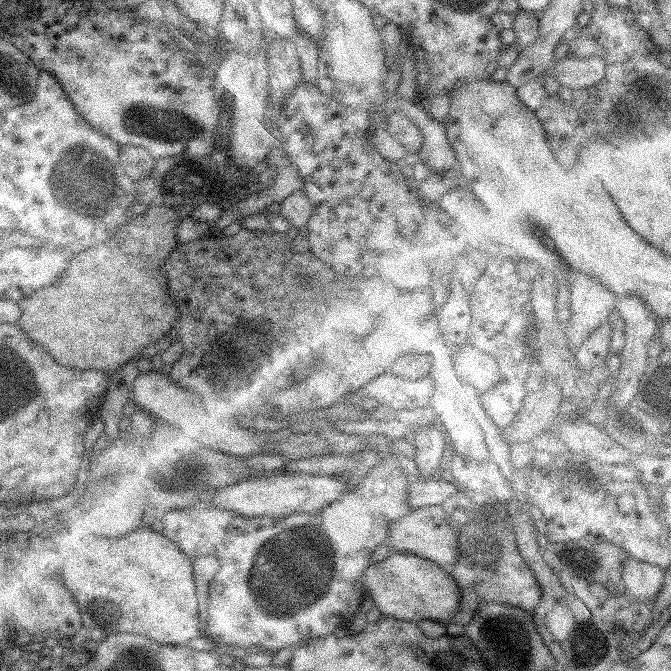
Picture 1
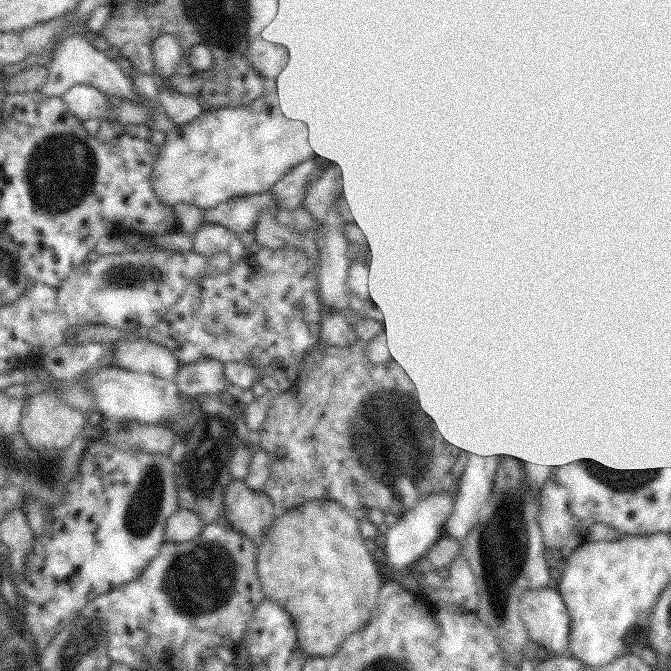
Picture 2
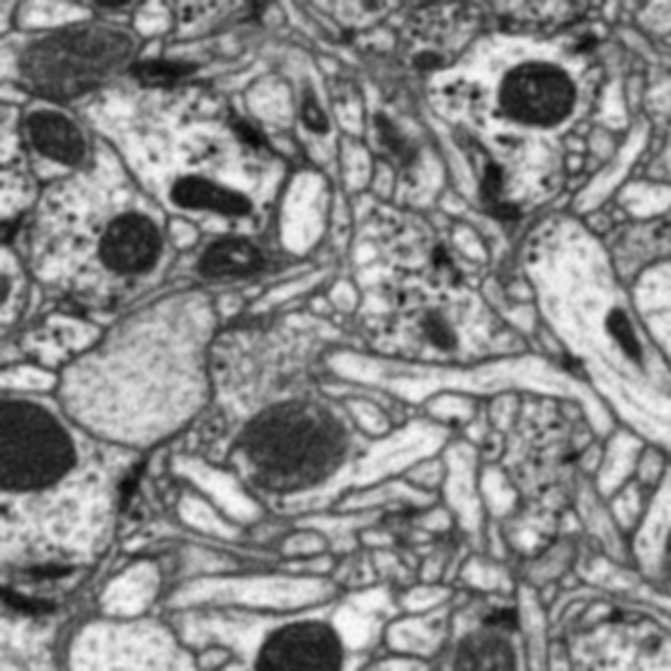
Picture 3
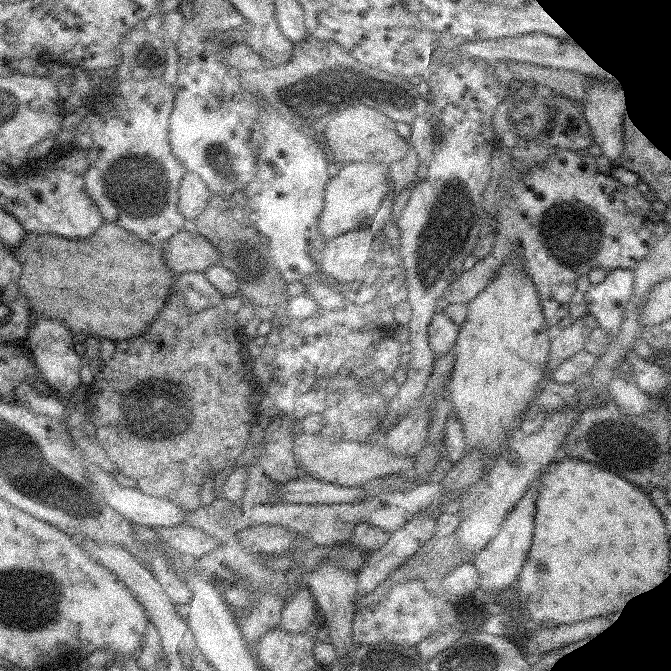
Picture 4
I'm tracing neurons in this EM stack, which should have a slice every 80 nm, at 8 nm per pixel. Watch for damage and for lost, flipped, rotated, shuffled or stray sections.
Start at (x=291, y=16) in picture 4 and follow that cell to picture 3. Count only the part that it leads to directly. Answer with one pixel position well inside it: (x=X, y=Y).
(x=151, y=19)

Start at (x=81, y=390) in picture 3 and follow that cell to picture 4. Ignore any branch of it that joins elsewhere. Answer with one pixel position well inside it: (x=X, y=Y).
(x=111, y=284)

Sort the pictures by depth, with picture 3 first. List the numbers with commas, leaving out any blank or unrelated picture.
3, 1, 2, 4

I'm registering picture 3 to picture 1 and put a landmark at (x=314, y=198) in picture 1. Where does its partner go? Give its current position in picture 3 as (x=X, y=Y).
(x=364, y=283)

